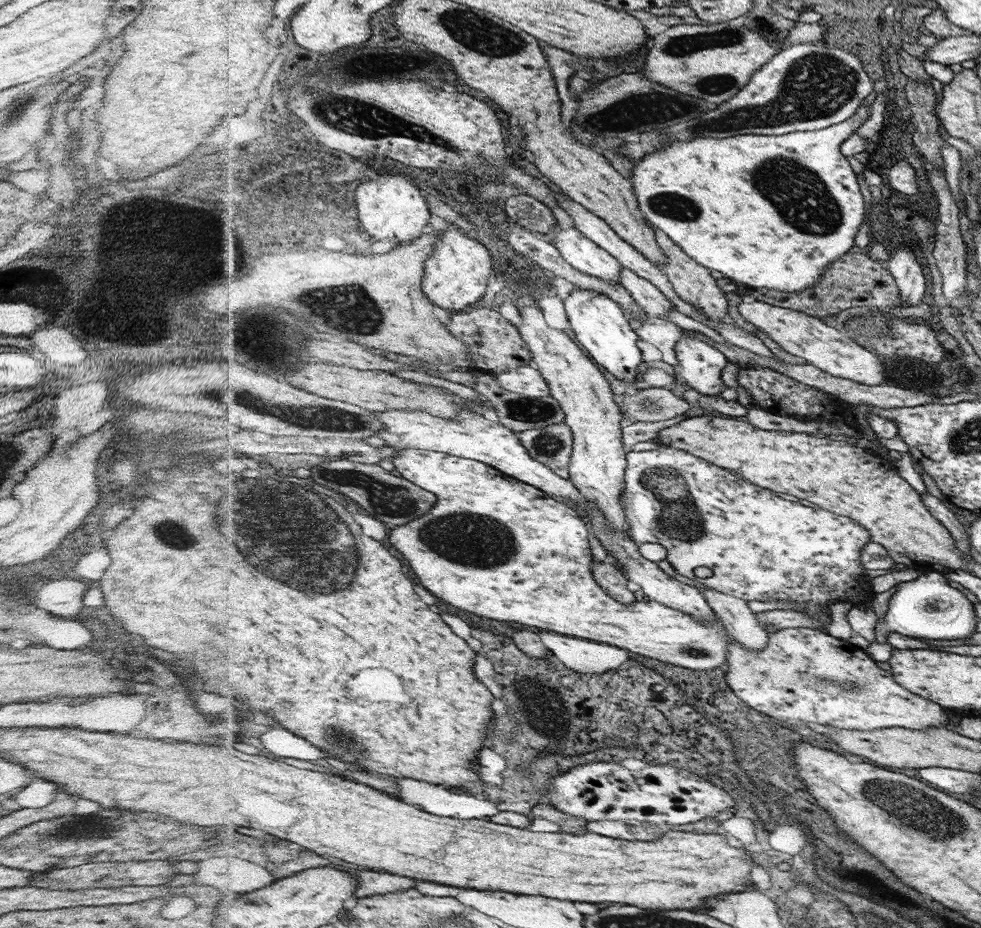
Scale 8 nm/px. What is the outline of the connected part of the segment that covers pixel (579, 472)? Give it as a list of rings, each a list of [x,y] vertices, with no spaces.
[[[539,303],[518,309],[521,324],[518,331],[526,341],[532,365],[546,379],[551,396],[558,402],[564,414],[564,423],[570,427],[573,437],[569,463],[569,480],[573,481],[584,497],[596,504],[608,518],[607,528],[629,535],[630,521],[623,507],[624,480],[626,479],[626,450],[622,444],[620,406],[614,402],[614,394],[596,364],[570,340],[563,330],[550,328],[542,314]]]

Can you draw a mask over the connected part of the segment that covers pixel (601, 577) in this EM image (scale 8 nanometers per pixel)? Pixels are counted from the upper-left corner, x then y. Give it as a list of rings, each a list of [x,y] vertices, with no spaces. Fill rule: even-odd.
[[[596,561],[592,572],[594,572],[598,583],[616,600],[624,604],[634,604],[636,602],[634,593],[628,590],[628,586],[626,585],[627,578],[611,561]]]

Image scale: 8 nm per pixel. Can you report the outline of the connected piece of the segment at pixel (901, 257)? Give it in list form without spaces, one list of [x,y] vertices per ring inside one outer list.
[[[901,246],[894,252],[889,252],[890,258],[884,264],[890,273],[894,275],[900,292],[900,305],[894,308],[908,308],[922,303],[926,294],[926,281],[922,268],[912,249],[909,246]]]

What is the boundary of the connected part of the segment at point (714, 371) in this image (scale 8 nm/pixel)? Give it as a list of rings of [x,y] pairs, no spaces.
[[[684,329],[684,338],[674,344],[676,367],[678,369],[677,380],[681,378],[691,390],[703,396],[721,396],[727,388],[722,381],[722,369],[729,360],[718,348],[708,344],[706,339],[708,338],[696,332],[696,330]]]

